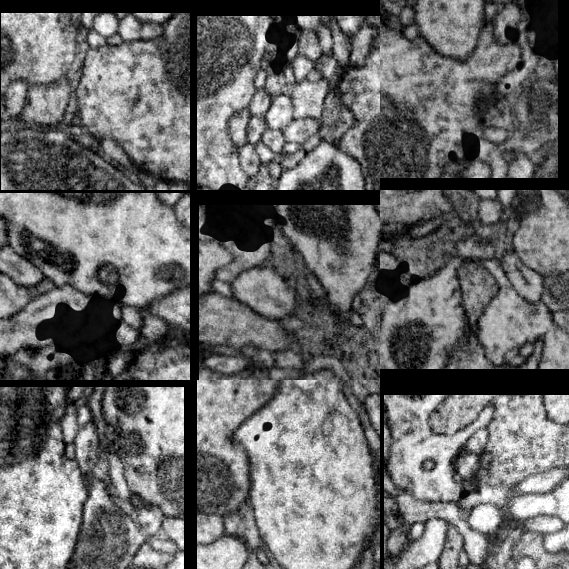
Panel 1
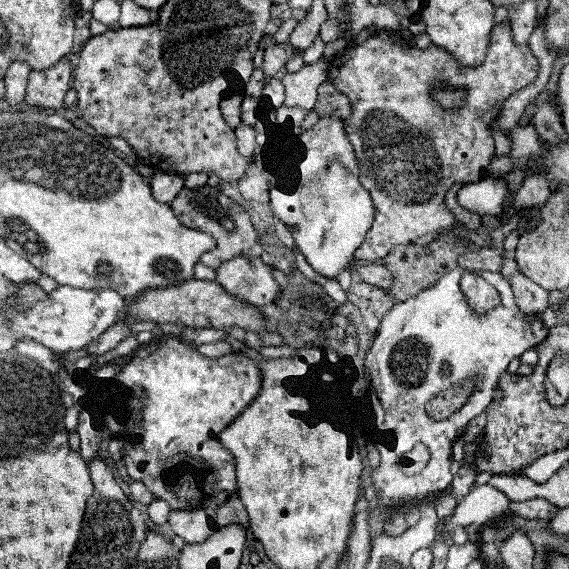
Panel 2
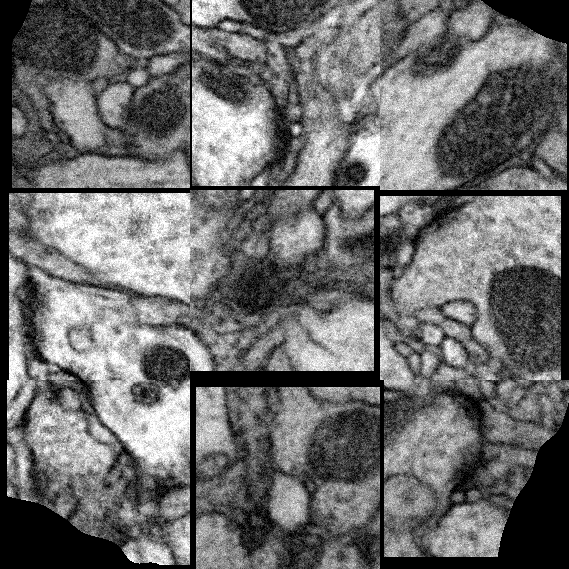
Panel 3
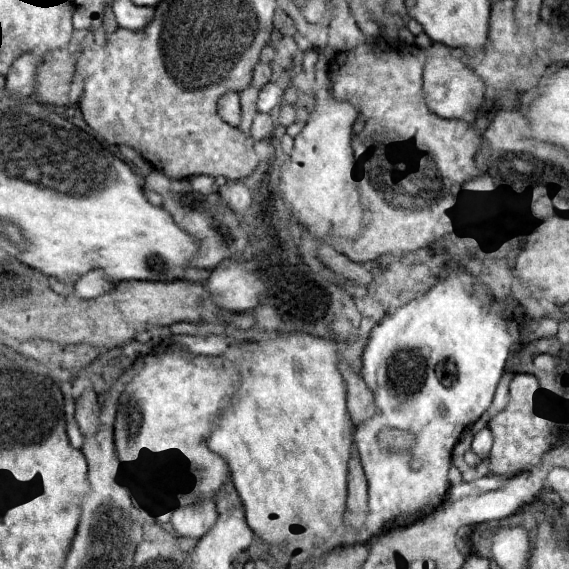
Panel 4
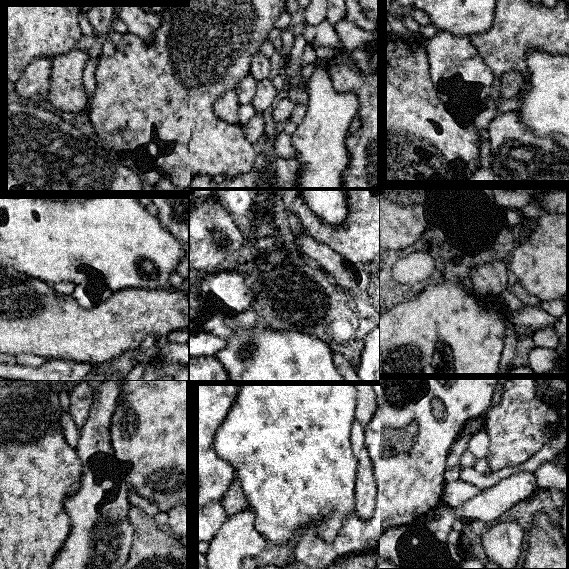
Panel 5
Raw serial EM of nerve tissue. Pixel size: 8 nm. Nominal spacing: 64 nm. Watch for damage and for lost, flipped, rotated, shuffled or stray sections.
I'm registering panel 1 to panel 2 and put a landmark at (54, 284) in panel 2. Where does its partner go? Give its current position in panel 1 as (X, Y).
(54, 287)

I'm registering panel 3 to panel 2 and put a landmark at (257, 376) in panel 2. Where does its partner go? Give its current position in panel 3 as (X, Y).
(206, 214)

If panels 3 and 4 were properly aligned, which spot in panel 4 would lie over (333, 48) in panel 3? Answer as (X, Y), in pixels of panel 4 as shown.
(54, 335)

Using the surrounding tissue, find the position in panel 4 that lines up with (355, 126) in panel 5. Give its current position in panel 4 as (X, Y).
(357, 129)

